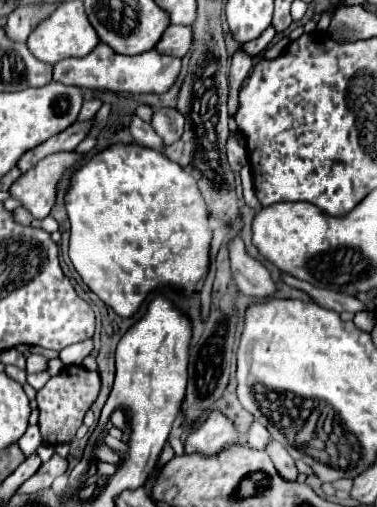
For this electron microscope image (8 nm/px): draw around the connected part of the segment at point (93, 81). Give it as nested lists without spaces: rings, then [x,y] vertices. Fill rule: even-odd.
[[[99,43],[91,55],[83,59],[63,59],[53,67],[53,81],[63,85],[75,85],[85,89],[101,89],[113,93],[165,93],[173,87],[181,71],[181,57],[173,55],[159,55],[155,49],[127,57],[111,51],[105,43]]]

